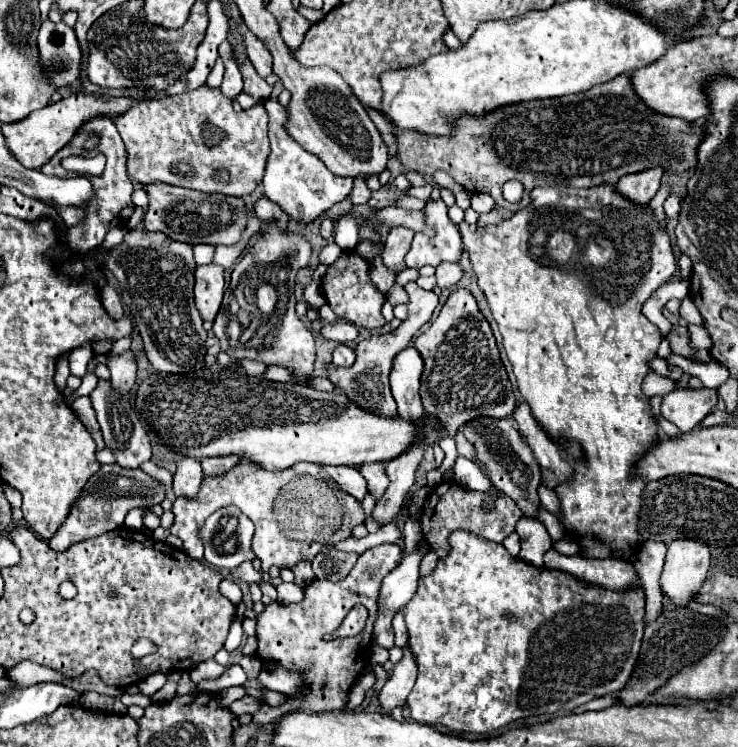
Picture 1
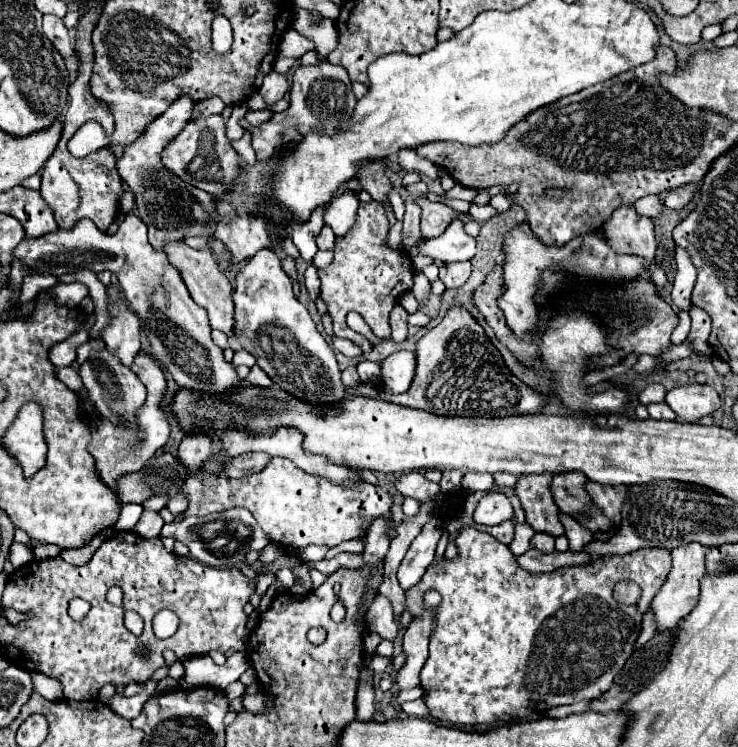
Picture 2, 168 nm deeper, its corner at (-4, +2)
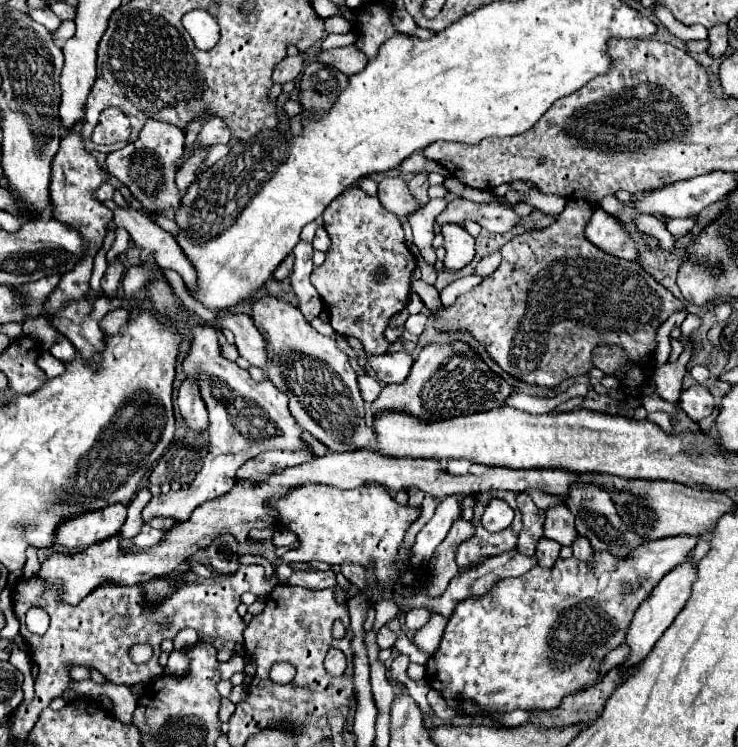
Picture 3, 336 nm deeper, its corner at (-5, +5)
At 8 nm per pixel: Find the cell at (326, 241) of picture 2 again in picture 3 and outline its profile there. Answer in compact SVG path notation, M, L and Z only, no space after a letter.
M319 226L317 228L317 232L315 232L315 238L313 238L313 248L315 250L321 250L321 252L327 252L327 248L331 246L331 240L329 240L329 234L325 232L325 228L323 226Z

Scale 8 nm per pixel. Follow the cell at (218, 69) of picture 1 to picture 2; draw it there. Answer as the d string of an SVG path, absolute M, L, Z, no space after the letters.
M217 15L212 21L212 48L218 53L230 49L233 42L233 32L229 20L223 15Z

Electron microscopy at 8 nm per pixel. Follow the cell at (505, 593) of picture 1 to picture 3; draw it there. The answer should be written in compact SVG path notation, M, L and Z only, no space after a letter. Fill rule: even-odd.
M669 536L641 544L629 558L615 558L609 552L595 552L593 562L559 558L553 568L535 566L519 578L497 582L487 596L457 604L445 626L439 650L427 662L425 680L431 688L439 690L449 704L457 706L461 706L461 696L469 696L489 712L557 708L563 696L595 684L603 656L623 644L627 626L639 604L667 572L685 562L697 542L699 538L695 536ZM625 586L631 590L625 592Z

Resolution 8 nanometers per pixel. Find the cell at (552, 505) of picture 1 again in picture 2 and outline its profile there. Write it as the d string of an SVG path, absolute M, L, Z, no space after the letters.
M562 513L562 525L566 529L566 537L570 541L570 551L582 551L582 547L594 539L594 535L590 531L586 531L586 527L582 527L574 517Z

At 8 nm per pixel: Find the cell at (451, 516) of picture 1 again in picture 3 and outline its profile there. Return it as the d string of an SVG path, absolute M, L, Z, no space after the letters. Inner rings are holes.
M483 492L483 494L479 494L477 504L475 504L475 516L473 516L471 522L475 526L475 536L471 540L463 542L457 548L457 564L459 564L459 568L473 568L481 560L485 560L487 556L499 556L499 554L509 552L509 550L515 548L517 536L521 532L521 512L517 510L515 494L513 492ZM493 498L505 500L515 510L515 520L511 522L509 528L505 528L501 532L489 532L489 530L485 530L481 526L483 510L487 508L487 504Z

